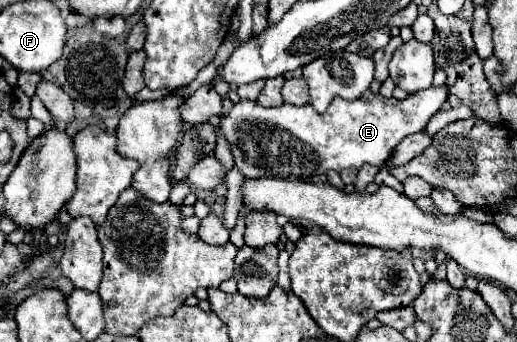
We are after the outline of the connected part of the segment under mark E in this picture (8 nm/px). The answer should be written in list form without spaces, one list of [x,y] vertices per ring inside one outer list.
[[[432,86],[422,92],[408,94],[406,100],[384,98],[368,90],[354,102],[334,98],[324,114],[318,114],[310,104],[264,108],[258,102],[240,100],[228,116],[220,116],[218,128],[230,144],[234,162],[244,178],[282,178],[306,182],[310,176],[326,174],[328,170],[360,170],[362,164],[386,168],[386,162],[402,138],[422,132],[428,120],[442,108],[446,98],[448,86]]]

